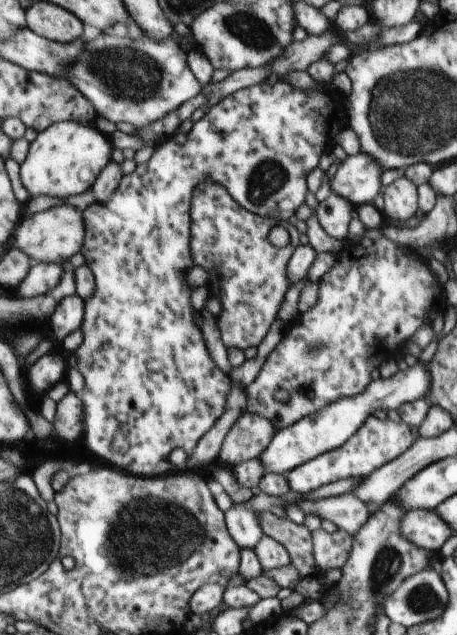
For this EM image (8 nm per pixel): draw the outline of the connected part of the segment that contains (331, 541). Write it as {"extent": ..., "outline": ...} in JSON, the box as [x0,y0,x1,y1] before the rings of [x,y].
{"extent":[311,528,354,570],"outline":[[[320,528],[311,532],[311,536],[313,537],[313,556],[318,570],[342,569],[354,543],[353,535],[344,530],[328,533]]]}

